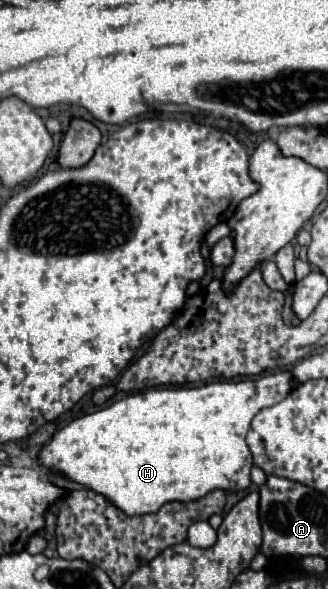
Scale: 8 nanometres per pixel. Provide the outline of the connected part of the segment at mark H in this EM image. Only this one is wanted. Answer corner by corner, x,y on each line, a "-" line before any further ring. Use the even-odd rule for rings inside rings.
281,370
257,378
237,382
209,382
191,388
151,388
131,394
99,412
73,420
63,430
55,432
49,444
39,454
39,464
59,470
71,480
107,496
129,516
153,514
167,502
189,502
207,496
213,490
239,492
251,486
249,470
253,456
245,442
253,416
265,408
281,402
293,388
297,388
293,372

